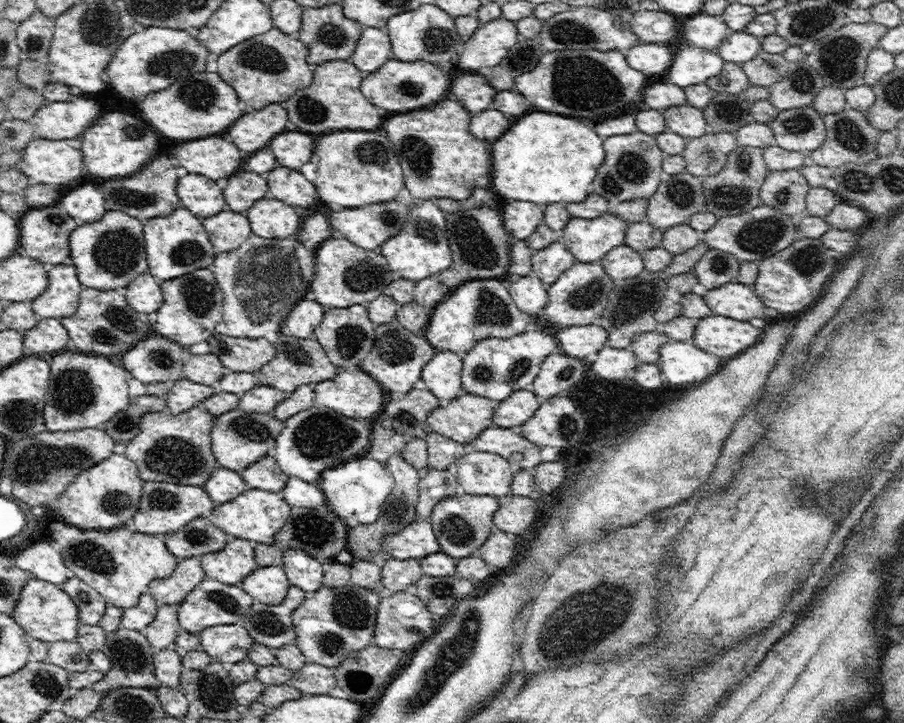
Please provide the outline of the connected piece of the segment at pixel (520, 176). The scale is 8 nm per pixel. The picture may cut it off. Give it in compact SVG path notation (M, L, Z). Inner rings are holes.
M540 112L522 116L500 140L491 144L490 151L493 162L490 188L497 198L502 194L504 202L506 198L530 200L540 204L543 211L546 204L586 200L588 186L605 159L602 140L592 128L574 118Z

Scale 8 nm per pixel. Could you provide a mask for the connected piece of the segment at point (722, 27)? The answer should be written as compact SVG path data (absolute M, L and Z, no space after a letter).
M704 13L690 16L684 24L684 36L690 42L706 50L717 52L722 40L730 34L723 15L708 16Z

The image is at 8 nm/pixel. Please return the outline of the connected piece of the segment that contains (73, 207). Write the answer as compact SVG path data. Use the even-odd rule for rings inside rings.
M92 184L63 192L59 201L66 212L76 221L77 226L100 220L107 211L102 190Z

